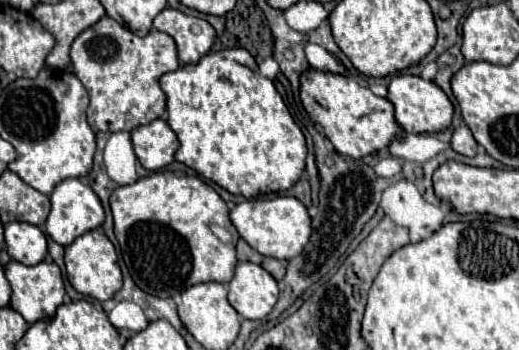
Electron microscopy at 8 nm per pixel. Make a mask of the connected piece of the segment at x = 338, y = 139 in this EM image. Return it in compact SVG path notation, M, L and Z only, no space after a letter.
M308 68L300 76L300 100L306 114L324 128L334 150L354 160L388 146L400 130L394 120L394 106L386 98L372 94L366 86L360 86L350 76Z

